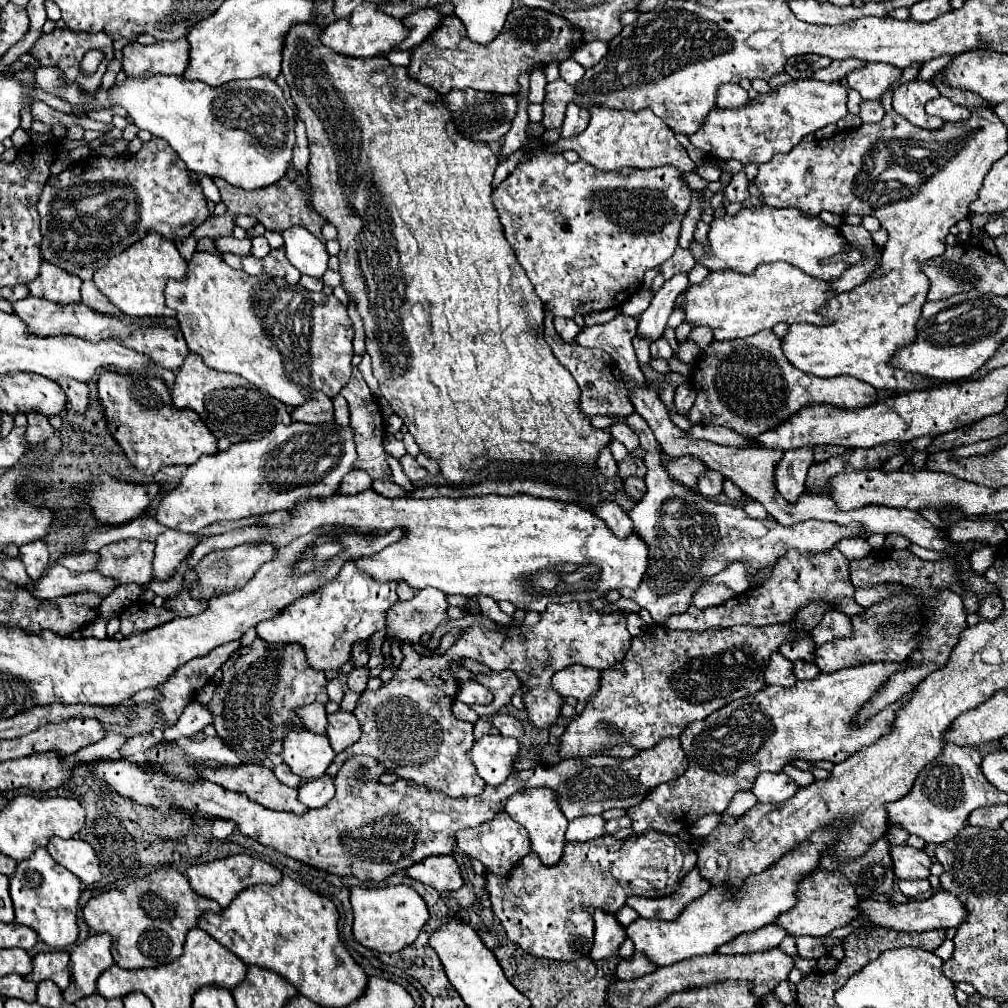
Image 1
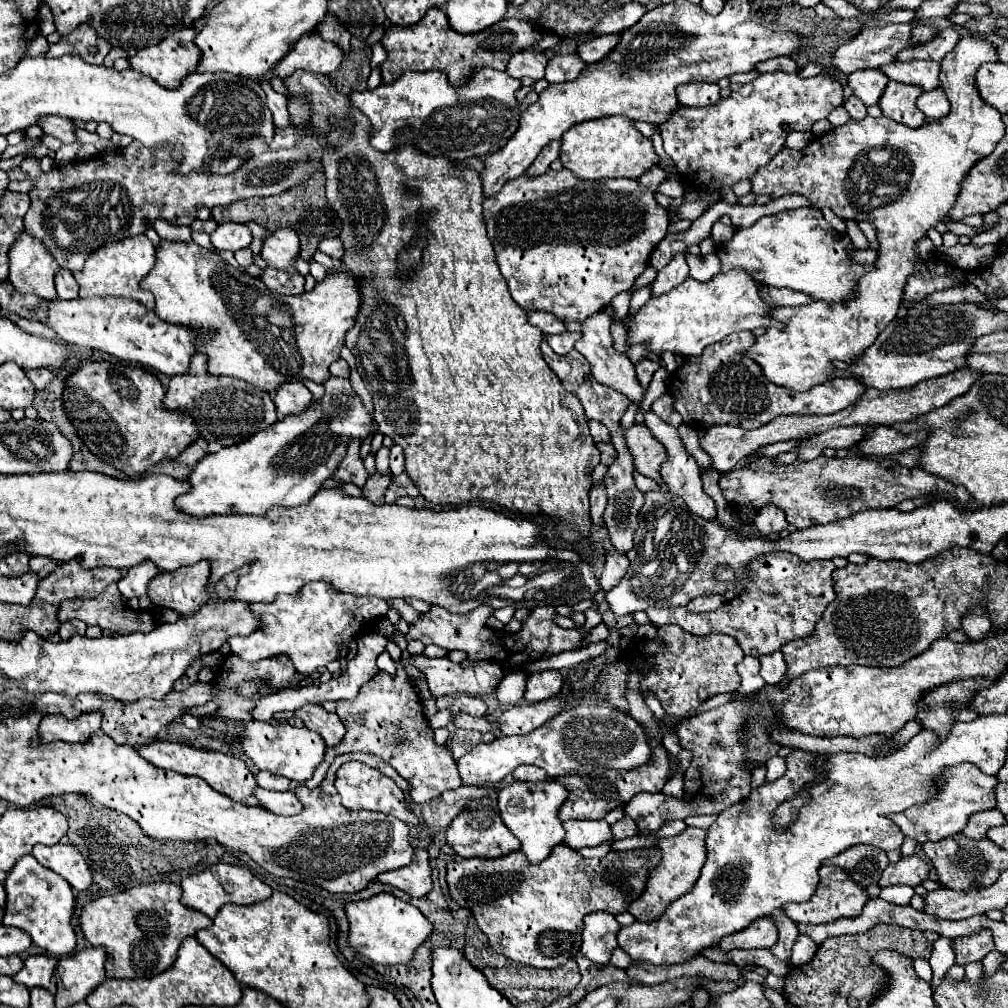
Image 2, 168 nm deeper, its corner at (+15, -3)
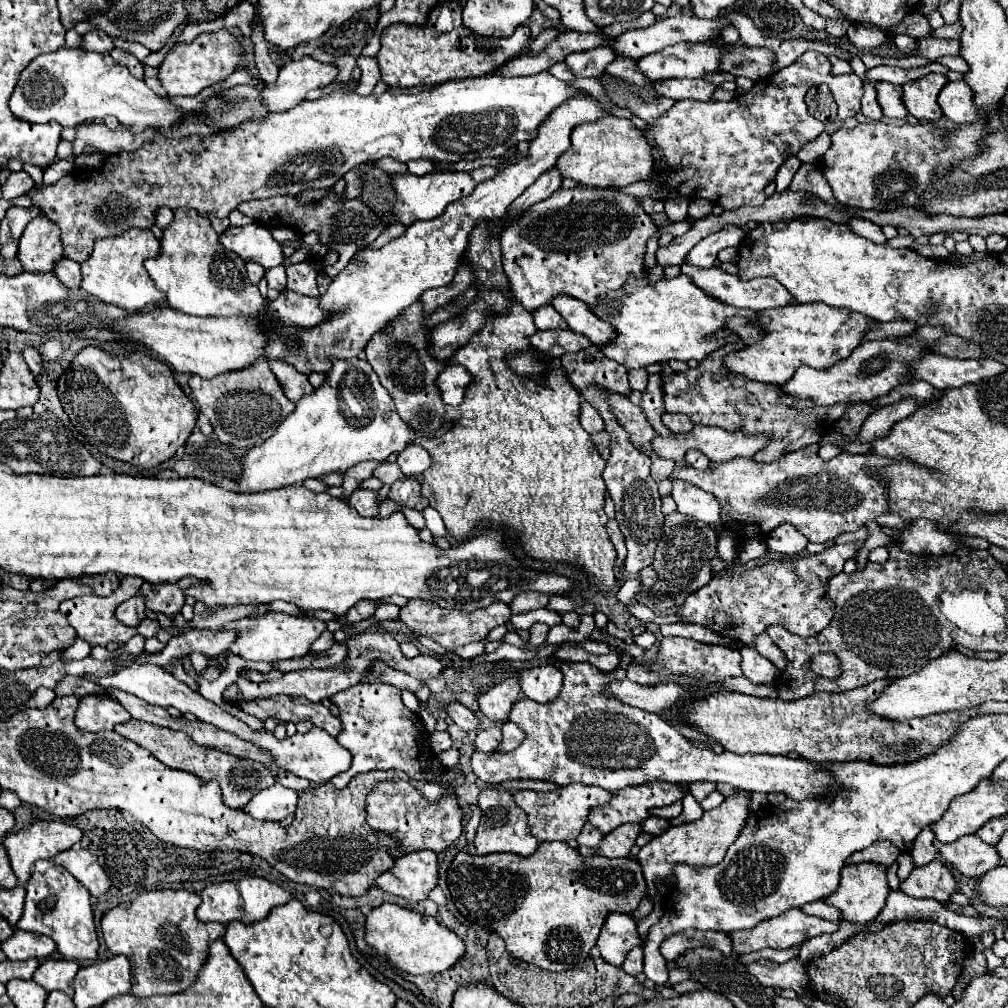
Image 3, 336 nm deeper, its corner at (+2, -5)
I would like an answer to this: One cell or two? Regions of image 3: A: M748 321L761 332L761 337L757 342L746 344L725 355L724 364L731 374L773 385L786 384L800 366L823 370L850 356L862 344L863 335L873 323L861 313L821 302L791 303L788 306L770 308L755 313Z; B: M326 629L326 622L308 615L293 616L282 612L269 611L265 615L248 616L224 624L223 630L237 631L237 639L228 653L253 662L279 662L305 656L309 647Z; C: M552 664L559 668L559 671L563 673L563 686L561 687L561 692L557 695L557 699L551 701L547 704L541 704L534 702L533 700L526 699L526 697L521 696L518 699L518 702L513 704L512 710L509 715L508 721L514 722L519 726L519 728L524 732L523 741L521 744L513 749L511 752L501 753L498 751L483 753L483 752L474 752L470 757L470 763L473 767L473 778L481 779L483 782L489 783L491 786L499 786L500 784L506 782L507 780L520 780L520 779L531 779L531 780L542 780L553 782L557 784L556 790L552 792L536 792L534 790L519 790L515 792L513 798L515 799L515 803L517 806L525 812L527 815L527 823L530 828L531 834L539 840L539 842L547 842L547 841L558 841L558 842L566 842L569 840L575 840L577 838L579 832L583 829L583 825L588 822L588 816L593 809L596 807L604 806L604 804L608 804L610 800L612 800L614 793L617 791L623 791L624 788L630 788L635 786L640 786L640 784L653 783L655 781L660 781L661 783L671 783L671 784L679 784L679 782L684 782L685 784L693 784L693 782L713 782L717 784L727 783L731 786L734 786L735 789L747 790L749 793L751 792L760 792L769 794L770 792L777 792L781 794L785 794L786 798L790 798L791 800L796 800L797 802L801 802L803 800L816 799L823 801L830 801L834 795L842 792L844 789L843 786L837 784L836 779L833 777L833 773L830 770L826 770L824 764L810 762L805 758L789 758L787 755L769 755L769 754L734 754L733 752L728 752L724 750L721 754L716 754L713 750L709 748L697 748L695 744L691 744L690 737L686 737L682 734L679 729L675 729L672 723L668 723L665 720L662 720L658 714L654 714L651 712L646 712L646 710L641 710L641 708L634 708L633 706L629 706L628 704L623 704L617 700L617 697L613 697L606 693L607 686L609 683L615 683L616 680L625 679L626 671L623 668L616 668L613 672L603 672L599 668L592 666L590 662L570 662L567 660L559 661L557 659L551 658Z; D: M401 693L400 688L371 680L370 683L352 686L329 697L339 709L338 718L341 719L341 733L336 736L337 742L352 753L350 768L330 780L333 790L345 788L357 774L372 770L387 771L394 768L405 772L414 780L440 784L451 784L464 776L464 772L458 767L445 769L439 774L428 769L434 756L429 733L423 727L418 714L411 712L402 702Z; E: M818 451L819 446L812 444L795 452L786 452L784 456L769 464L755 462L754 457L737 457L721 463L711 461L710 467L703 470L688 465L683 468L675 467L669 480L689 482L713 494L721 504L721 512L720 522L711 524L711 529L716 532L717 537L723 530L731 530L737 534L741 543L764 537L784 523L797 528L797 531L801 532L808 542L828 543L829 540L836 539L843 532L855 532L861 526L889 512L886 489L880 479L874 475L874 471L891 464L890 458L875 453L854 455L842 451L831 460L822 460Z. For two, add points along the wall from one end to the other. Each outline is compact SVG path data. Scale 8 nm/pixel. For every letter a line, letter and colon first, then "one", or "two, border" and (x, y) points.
A: one
B: one
C: two, border (558, 787), (571, 782), (578, 782), (604, 787), (613, 793)
D: one
E: one

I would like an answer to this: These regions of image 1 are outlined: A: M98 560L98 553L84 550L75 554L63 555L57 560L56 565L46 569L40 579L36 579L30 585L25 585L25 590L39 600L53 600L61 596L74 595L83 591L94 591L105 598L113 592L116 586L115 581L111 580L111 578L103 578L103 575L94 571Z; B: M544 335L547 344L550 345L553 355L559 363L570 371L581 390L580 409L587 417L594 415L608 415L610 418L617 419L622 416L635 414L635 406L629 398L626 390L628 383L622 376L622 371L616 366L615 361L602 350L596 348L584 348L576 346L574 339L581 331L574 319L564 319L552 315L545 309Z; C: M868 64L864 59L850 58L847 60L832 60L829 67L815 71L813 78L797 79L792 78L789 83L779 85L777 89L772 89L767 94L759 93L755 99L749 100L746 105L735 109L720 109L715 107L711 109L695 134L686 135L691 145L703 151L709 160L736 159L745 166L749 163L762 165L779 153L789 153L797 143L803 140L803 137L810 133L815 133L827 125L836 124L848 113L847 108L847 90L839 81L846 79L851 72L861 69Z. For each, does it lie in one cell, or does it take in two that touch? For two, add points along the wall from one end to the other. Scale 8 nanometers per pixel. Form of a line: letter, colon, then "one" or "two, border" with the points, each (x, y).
A: two, border (57, 564), (75, 571), (93, 570)
B: two, border (554, 316), (552, 318), (554, 330), (568, 342), (573, 342)
C: two, border (812, 78), (825, 81), (838, 82)

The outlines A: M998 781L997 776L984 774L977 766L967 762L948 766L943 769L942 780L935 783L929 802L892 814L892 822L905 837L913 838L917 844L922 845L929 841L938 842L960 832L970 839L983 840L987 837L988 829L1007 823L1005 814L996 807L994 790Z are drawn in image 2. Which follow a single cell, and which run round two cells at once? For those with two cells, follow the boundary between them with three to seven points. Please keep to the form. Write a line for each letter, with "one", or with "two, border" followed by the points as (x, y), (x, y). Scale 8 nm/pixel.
A: two, border (995, 807), (975, 813), (966, 822), (962, 831)

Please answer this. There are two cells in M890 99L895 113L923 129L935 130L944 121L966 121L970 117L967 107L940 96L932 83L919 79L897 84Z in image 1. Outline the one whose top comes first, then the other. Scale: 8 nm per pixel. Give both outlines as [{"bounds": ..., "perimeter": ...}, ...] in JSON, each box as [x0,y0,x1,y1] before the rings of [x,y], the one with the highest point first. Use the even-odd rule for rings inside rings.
[{"bounds":[890,79,944,130],"perimeter":[[[919,79],[909,80],[902,85],[897,84],[890,93],[895,113],[913,125],[930,130],[938,129],[944,123],[941,118],[931,116],[925,111],[926,103],[939,96],[939,91],[932,83]]]},{"bounds":[925,96,970,121],"perimeter":[[[939,96],[931,99],[925,105],[925,111],[931,115],[941,118],[943,121],[966,121],[970,117],[970,111],[964,105],[959,105],[947,99],[947,97]]]}]

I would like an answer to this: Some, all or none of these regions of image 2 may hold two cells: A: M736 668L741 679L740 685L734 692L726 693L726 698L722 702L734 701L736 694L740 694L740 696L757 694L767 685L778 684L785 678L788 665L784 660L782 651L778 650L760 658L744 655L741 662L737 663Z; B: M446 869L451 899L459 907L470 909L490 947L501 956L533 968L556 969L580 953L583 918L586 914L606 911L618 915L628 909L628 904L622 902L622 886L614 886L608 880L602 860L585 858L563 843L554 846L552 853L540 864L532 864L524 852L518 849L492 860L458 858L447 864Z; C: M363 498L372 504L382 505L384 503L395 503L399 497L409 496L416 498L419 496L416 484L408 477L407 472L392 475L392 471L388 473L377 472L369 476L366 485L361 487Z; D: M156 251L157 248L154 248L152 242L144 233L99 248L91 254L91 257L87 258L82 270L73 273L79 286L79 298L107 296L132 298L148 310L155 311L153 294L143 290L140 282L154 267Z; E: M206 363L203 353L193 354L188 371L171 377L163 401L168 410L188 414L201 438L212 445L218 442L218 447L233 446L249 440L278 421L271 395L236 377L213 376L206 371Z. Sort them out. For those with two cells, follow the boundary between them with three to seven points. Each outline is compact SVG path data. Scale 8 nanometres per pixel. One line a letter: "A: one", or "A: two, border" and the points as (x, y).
A: two, border (759, 658), (759, 674), (767, 684)
B: one
C: two, border (393, 475), (388, 487), (384, 491), (385, 502)
D: one
E: one

